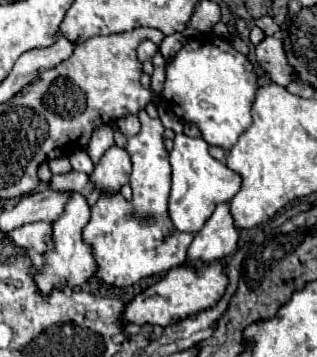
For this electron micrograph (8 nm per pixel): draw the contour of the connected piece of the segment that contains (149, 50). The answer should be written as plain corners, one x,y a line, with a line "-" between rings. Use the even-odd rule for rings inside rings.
143,40
143,42
139,44
139,48
137,48
137,58
139,58
139,62
151,60
155,54
157,54
157,46
155,46
153,42
149,42
149,40

